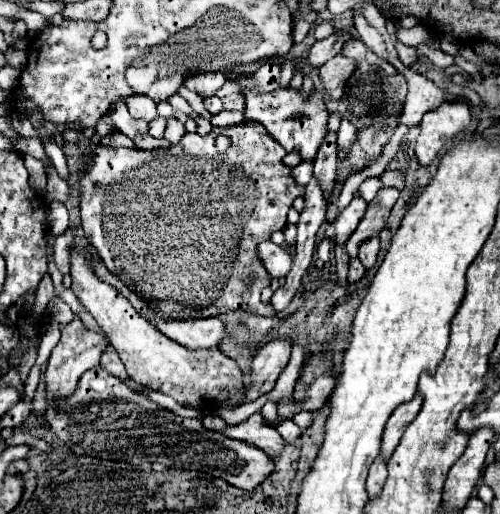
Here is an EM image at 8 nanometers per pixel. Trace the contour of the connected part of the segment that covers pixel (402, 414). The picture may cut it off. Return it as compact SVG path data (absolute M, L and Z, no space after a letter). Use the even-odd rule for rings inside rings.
M416 393L410 403L404 403L402 407L398 407L392 413L392 417L388 419L388 423L384 427L384 435L382 435L382 449L380 449L382 459L390 459L390 455L394 453L394 447L400 443L402 431L408 427L408 423L414 419L414 415L418 415L420 407L422 407L422 397Z

